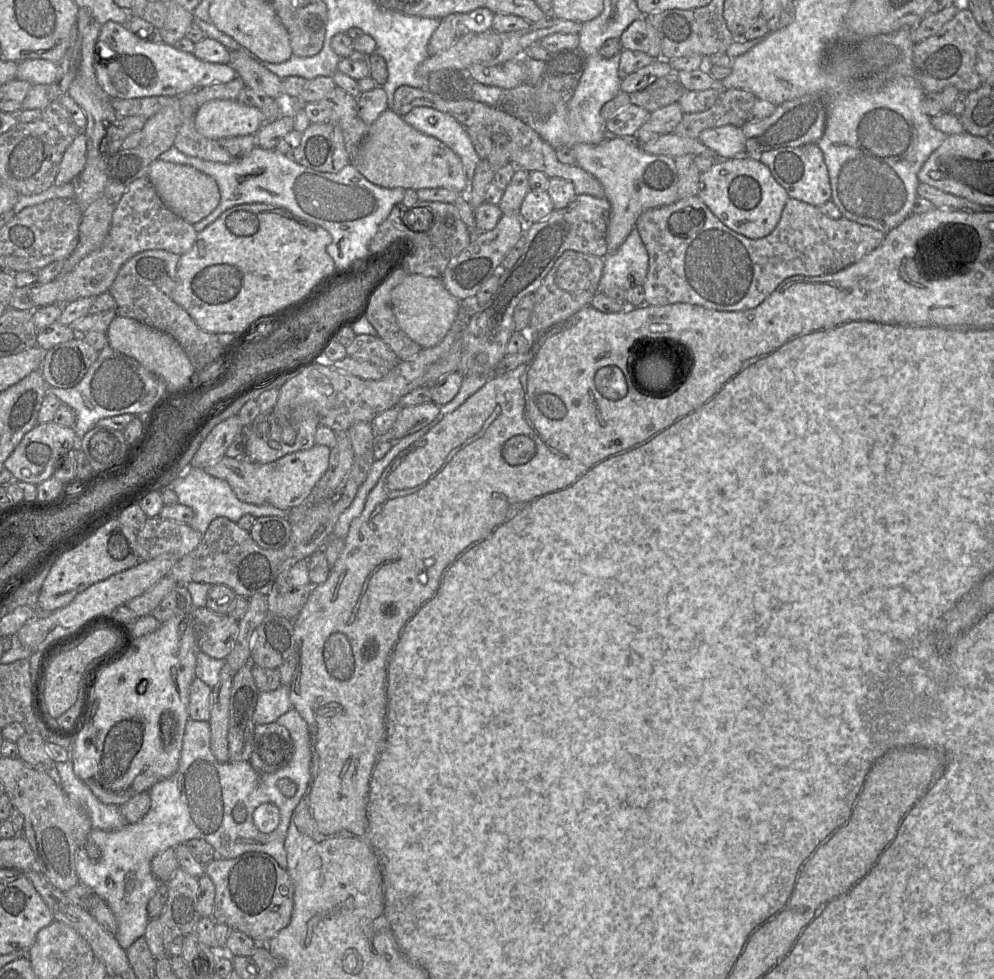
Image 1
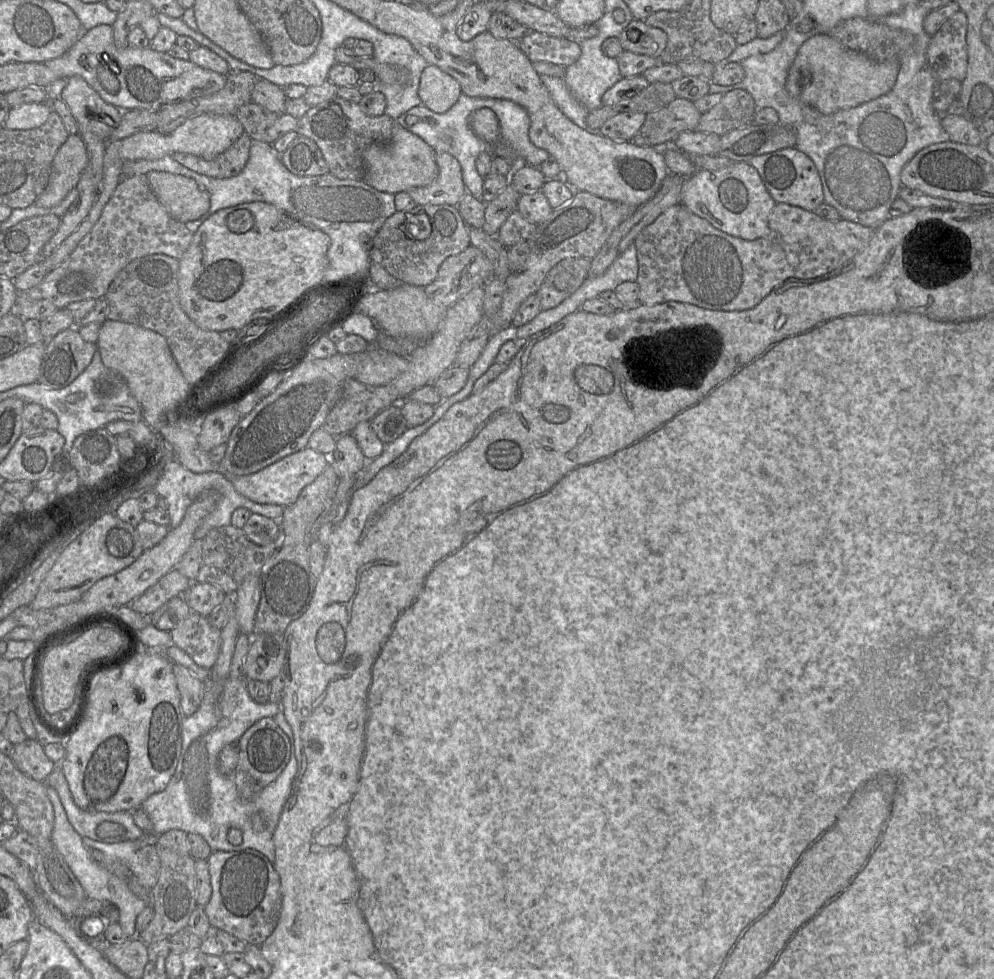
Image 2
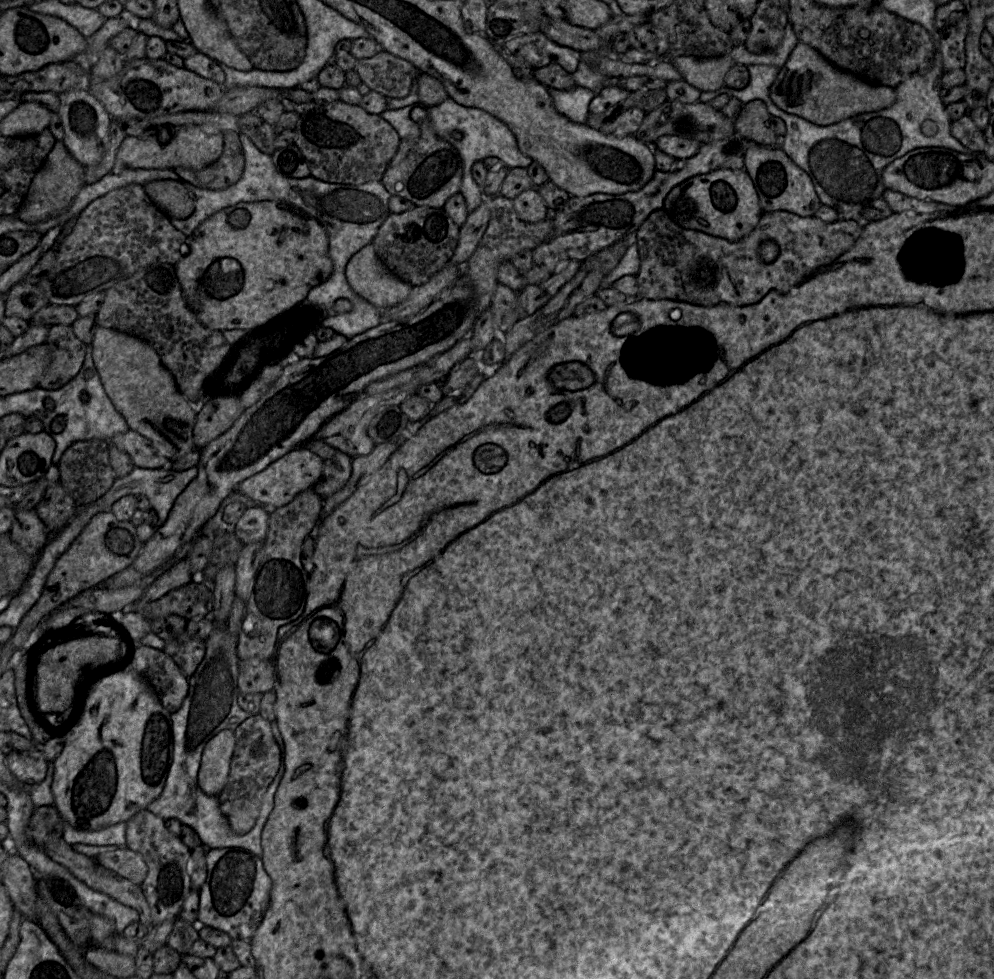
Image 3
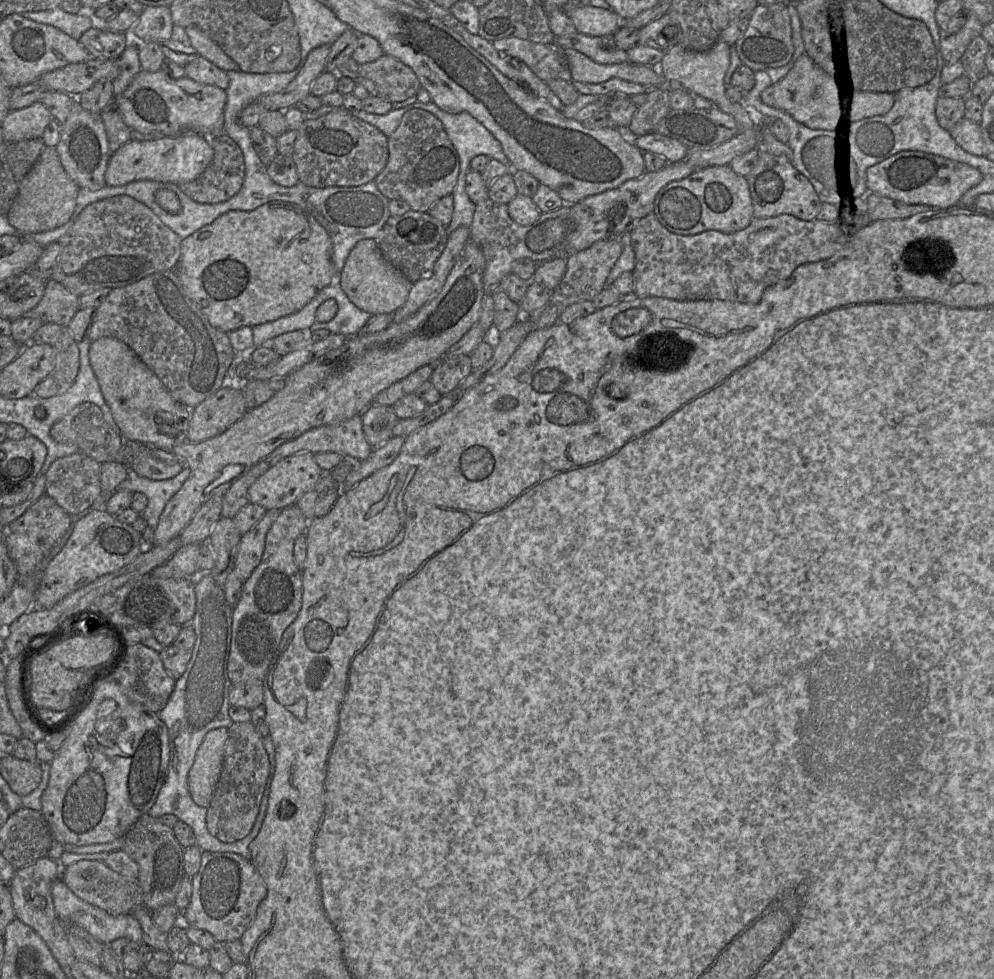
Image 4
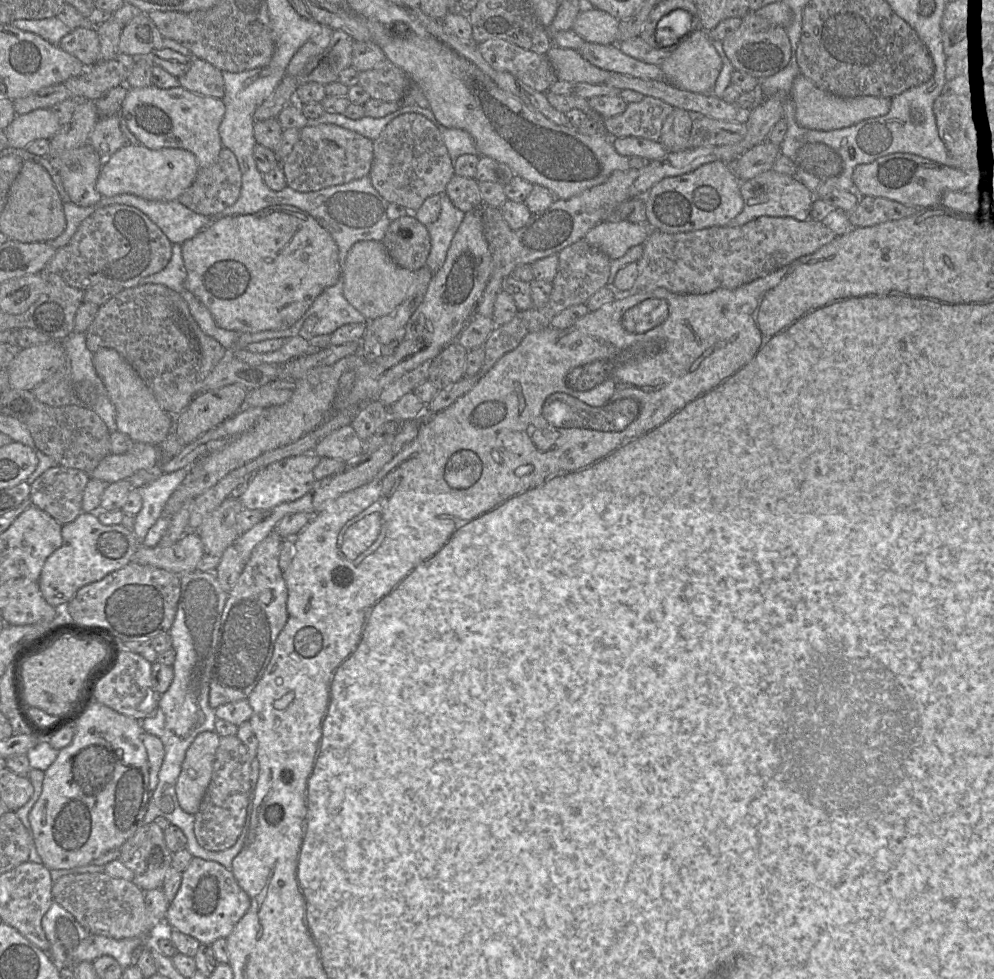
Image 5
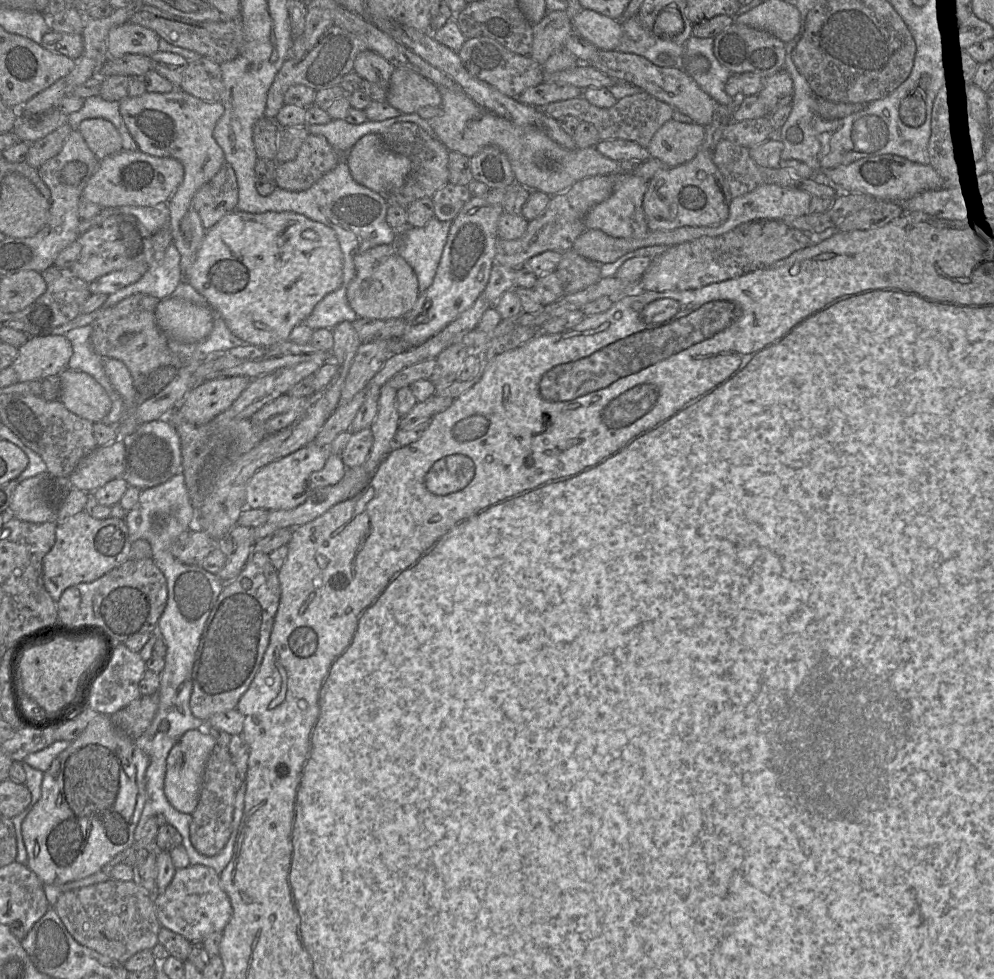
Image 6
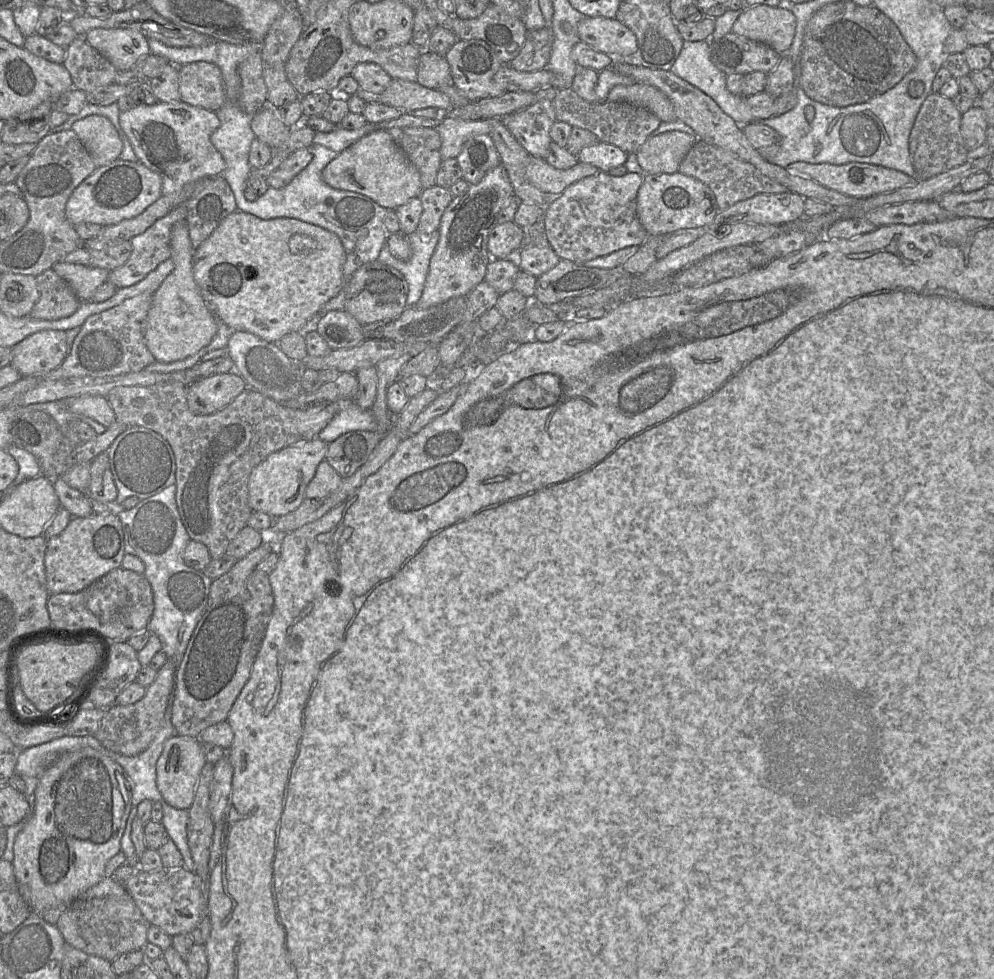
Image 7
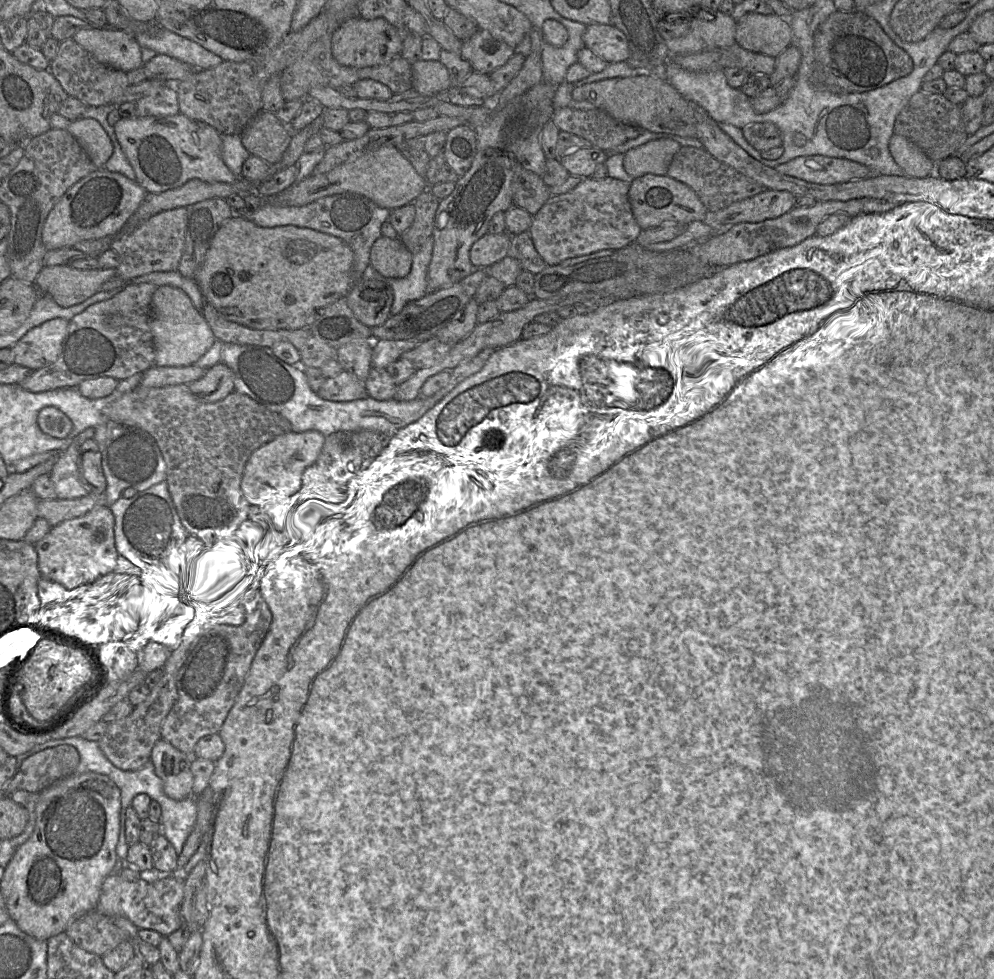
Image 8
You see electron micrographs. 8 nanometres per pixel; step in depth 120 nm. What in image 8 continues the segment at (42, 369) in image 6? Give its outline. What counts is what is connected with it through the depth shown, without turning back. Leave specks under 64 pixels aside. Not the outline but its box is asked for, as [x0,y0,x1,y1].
[12,318,69,371]

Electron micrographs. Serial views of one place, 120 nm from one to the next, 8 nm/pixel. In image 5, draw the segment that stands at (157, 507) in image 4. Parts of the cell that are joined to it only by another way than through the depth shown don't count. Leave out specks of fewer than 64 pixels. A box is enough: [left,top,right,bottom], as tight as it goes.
[133,469,187,540]

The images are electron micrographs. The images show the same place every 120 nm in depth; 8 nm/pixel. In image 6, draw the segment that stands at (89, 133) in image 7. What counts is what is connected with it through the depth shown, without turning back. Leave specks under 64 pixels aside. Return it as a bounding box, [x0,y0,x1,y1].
[77,118,122,161]

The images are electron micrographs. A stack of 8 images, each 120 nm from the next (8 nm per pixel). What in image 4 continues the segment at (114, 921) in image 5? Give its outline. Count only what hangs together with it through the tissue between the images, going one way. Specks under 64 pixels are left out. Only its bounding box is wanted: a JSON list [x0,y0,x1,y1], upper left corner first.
[61,860,143,915]

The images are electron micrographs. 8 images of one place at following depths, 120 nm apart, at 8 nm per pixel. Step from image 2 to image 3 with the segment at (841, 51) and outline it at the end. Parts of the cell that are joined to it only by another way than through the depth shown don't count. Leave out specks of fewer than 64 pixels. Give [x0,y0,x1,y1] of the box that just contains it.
[769,41,896,126]

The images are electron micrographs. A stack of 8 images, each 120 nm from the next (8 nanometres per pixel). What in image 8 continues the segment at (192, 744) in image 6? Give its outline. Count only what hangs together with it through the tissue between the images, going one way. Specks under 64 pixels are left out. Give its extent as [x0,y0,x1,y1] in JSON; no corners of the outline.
[150,735,192,800]

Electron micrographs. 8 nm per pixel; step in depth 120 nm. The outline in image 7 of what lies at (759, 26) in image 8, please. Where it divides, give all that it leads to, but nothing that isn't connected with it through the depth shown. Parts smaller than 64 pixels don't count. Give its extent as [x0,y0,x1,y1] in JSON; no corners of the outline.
[731,4,796,55]

